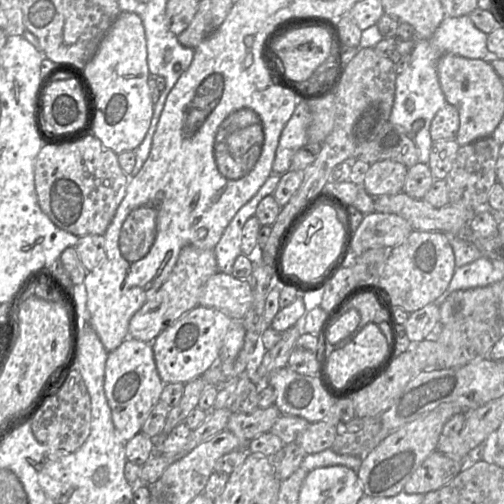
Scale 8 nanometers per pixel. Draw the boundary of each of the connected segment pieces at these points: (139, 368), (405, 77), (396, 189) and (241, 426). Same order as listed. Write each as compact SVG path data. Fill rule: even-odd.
M126 338L119 347L108 353L104 390L115 430L122 441L128 442L141 433L145 420L160 401L164 385L157 371L152 343Z
M463 15L445 17L431 38L415 40L409 66L396 77L395 98L389 122L394 126L400 126L402 131L414 141L419 152L419 163L429 162L433 142L430 125L436 113L447 104L437 73L439 59L444 54L454 54L469 59L489 59L487 35L474 25L469 15ZM418 119L424 120L424 126L416 135L411 135L411 125Z
M392 160L377 161L370 165L362 184L372 197L395 195L403 192L408 168Z
M275 405L258 408L249 414L233 412L229 417L226 430L232 432L242 442L249 442L263 433L270 432L280 415L281 412Z

